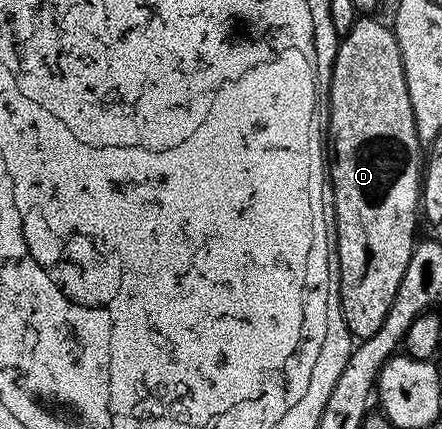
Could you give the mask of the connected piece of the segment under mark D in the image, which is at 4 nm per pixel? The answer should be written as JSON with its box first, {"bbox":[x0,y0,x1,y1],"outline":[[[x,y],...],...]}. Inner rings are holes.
{"bbox":[328,16,424,340],"outline":[[[362,16],[358,23],[339,41],[338,51],[334,57],[334,67],[330,77],[330,93],[328,95],[328,138],[334,141],[334,158],[328,162],[328,186],[332,191],[332,230],[336,235],[336,273],[338,276],[338,302],[342,306],[342,319],[355,339],[361,340],[376,336],[380,324],[384,324],[384,316],[388,316],[388,308],[392,308],[392,300],[396,300],[396,288],[400,288],[400,280],[404,280],[404,268],[408,268],[408,260],[416,245],[414,229],[420,223],[420,203],[422,200],[422,167],[424,165],[424,143],[416,136],[416,120],[412,116],[412,100],[408,100],[408,84],[404,80],[404,64],[400,56],[400,48],[396,44],[396,36],[389,25],[377,22],[377,17]]]}

